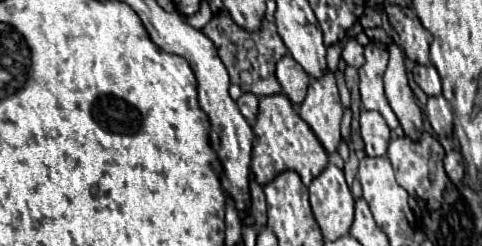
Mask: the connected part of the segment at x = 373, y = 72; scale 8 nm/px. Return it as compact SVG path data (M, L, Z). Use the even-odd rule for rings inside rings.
M370 43L364 47L366 63L360 67L360 93L362 105L368 111L378 111L390 129L396 129L400 123L394 111L388 105L384 95L384 71L388 65L388 47L384 43Z

